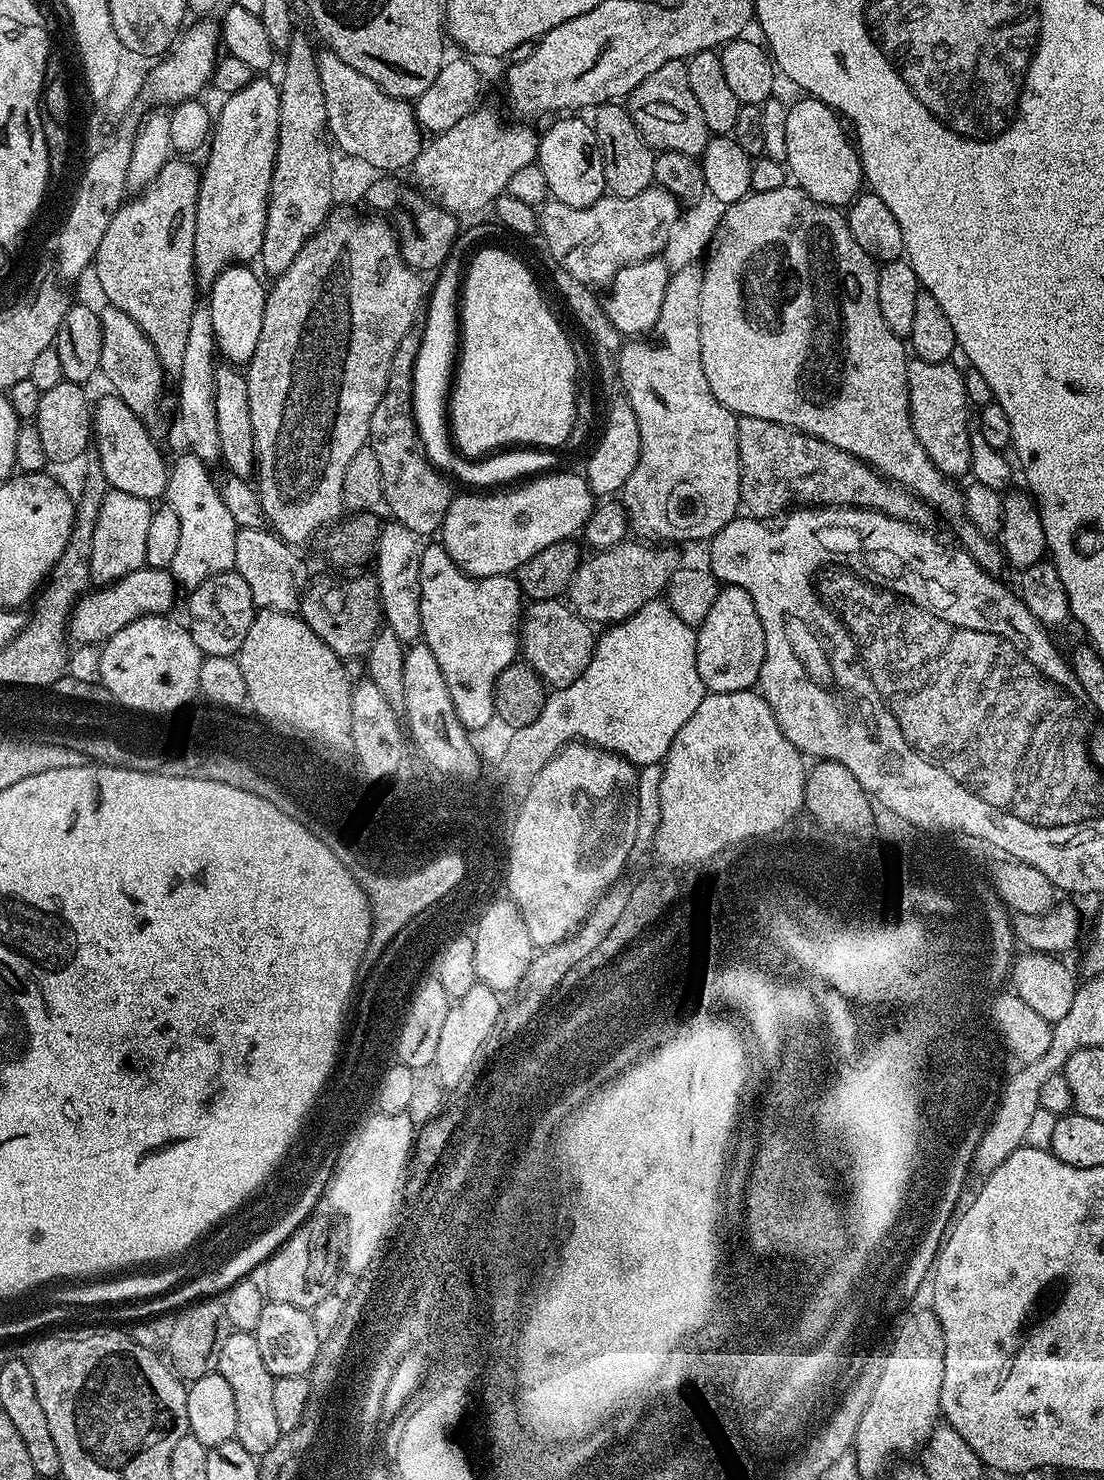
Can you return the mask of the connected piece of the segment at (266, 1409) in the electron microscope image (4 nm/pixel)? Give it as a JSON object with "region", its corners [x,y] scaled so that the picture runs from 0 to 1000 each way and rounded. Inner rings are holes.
{"region":[[[209,899],[205,907],[201,907],[201,912],[197,915],[196,926],[205,934],[208,934],[208,939],[212,941],[212,953],[216,953],[216,964],[212,972],[230,984],[236,985],[252,974],[255,969],[252,964],[251,956],[248,955],[247,940],[249,932],[241,926],[241,920],[237,920],[237,914],[234,913],[234,907],[227,900]]]}

